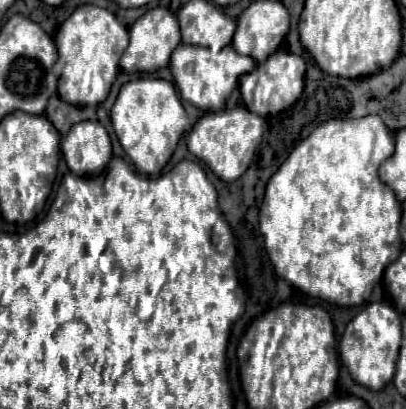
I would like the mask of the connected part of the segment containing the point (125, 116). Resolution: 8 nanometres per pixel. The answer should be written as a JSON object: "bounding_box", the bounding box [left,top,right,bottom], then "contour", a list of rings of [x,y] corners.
{"bounding_box":[110,78,188,174],"contour":[[[138,78],[126,82],[120,88],[110,118],[124,152],[130,154],[130,160],[142,174],[160,174],[176,150],[180,136],[188,128],[184,106],[172,82],[162,78]]]}

